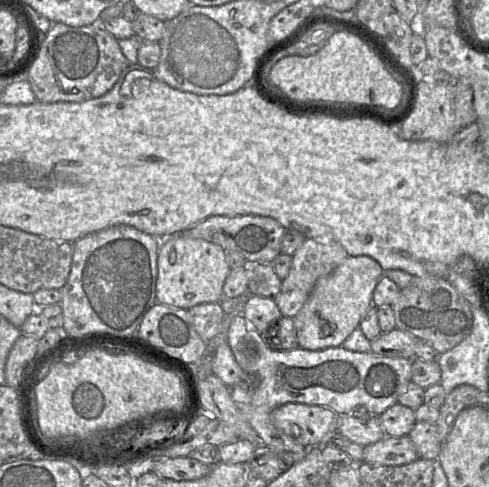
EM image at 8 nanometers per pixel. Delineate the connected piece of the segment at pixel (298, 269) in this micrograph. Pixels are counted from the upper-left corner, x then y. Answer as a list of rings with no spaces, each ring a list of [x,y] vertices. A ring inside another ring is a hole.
[[[306,238],[292,255],[289,274],[282,280],[276,304],[282,316],[293,318],[307,301],[316,281],[331,273],[348,256],[346,250],[335,240],[314,240]]]

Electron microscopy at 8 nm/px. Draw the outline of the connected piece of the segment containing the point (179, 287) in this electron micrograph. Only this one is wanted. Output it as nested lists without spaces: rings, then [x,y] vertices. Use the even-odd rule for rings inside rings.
[[[185,233],[160,238],[157,259],[156,301],[185,310],[202,304],[221,302],[223,286],[230,272],[225,250]]]

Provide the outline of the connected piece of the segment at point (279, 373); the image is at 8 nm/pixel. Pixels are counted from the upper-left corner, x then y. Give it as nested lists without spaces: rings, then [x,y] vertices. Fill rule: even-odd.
[[[243,315],[235,316],[227,333],[229,344],[239,366],[248,374],[259,377],[257,386],[230,387],[232,400],[246,417],[259,437],[259,443],[277,451],[288,468],[301,461],[308,449],[279,430],[271,421],[271,412],[286,403],[321,406],[337,415],[349,414],[364,406],[372,415],[381,415],[398,403],[398,397],[411,382],[412,360],[354,352],[342,346],[310,351],[297,347],[275,351],[269,348],[260,334]]]

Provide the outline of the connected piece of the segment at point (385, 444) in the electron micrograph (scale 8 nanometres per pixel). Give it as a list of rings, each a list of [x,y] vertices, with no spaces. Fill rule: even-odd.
[[[409,436],[391,437],[364,447],[363,462],[387,466],[409,464],[419,458],[415,445]]]

